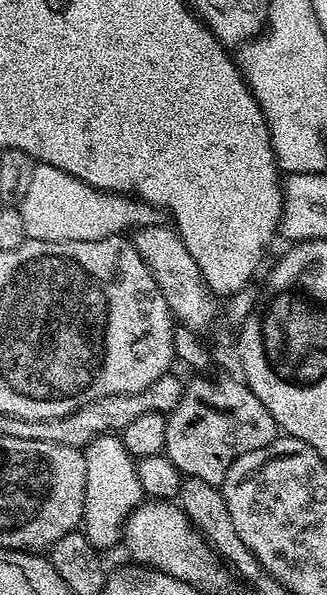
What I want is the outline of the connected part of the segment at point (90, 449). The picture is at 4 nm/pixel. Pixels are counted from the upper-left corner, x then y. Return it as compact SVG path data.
M117 434L102 435L94 439L84 449L86 460L86 488L84 489L84 509L80 530L99 549L119 546L122 528L126 518L143 502L144 492L138 476L138 468L133 455L130 455Z

